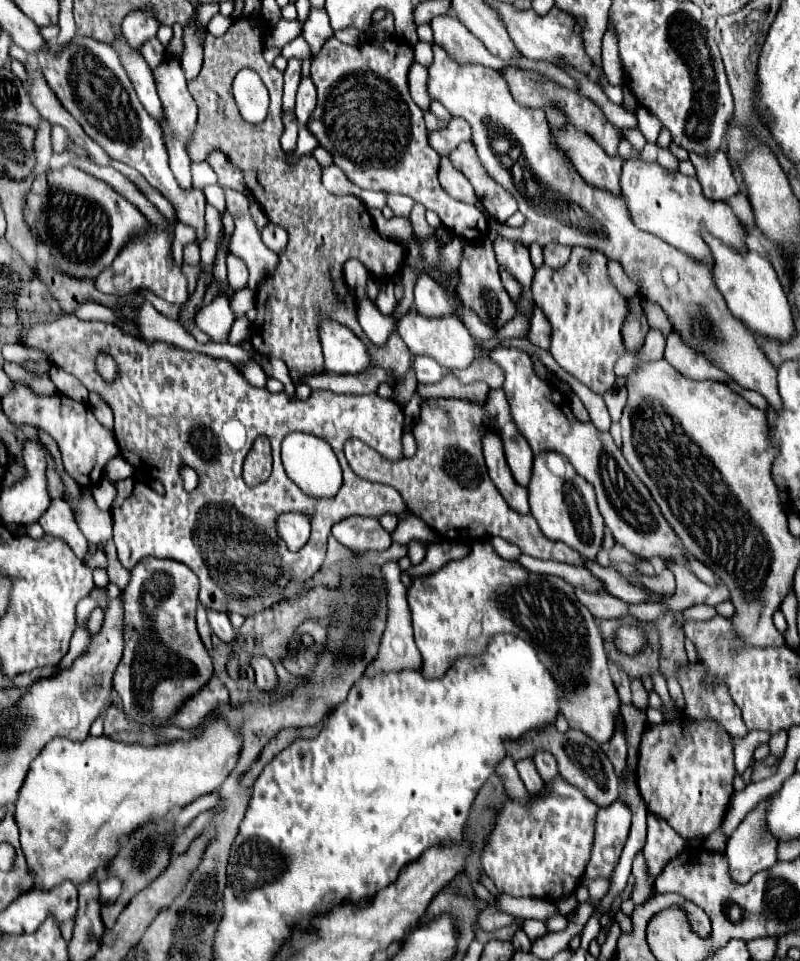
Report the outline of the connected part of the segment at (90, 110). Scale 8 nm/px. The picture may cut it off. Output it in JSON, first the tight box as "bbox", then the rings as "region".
{"bbox":[37,36,205,242],"region":[[[75,36],[61,54],[47,54],[49,52],[41,52],[37,56],[39,66],[63,108],[113,160],[119,160],[141,172],[145,180],[175,206],[179,222],[197,230],[197,242],[201,242],[205,238],[205,194],[199,188],[181,190],[177,186],[177,178],[173,178],[173,172],[169,170],[163,132],[141,106],[137,92],[133,90],[133,84],[121,66],[121,58],[117,58],[117,50],[93,38]]]}

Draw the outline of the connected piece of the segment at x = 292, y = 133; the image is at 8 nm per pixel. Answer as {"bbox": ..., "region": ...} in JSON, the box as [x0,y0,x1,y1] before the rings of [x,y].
{"bbox":[281,112,297,150],"region":[[[283,112],[283,126],[285,126],[285,132],[281,136],[281,146],[283,150],[291,150],[297,142],[297,120],[295,120],[295,114],[291,112]]]}

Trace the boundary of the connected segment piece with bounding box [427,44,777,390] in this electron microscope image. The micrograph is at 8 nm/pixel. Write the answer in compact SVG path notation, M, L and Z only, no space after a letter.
M437 44L433 46L433 52L435 60L429 66L427 78L431 100L441 102L451 116L463 116L469 122L483 168L495 182L515 196L519 212L525 216L525 224L519 228L505 224L500 227L497 220L490 220L487 237L492 243L501 236L519 240L525 246L557 242L565 246L597 248L611 260L619 260L629 278L639 280L643 296L661 304L671 318L673 328L681 332L693 348L707 354L719 368L731 374L739 386L757 390L759 374L777 374L757 346L753 332L739 318L729 314L721 292L713 286L713 274L707 264L685 256L677 248L653 238L653 234L637 230L623 198L589 186L579 174L563 164L561 156L551 148L543 110L519 106L499 70L481 64L459 64Z

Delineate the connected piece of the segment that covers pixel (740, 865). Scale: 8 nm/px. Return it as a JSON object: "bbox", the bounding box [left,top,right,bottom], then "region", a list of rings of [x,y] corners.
{"bbox":[727,798,777,882],"region":[[[769,798],[751,810],[741,826],[731,834],[727,842],[729,872],[735,882],[749,882],[757,870],[765,870],[777,862],[777,842],[773,838],[761,838],[761,822],[765,822],[765,806]]]}

